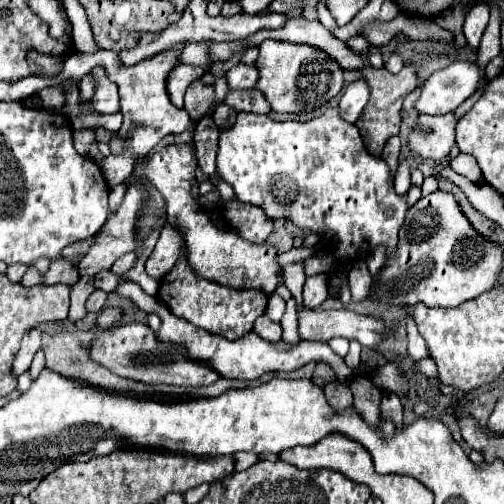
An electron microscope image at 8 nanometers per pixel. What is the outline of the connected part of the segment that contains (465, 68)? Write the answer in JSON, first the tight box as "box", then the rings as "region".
{"box":[415,60,483,114],"region":[[[457,60],[435,72],[425,84],[415,108],[423,114],[447,114],[463,104],[479,86],[483,70],[477,62]]]}

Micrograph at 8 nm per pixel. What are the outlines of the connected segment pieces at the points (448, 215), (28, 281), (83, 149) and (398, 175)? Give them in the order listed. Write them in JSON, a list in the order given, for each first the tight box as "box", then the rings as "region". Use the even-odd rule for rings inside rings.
[{"box":[373,190,501,308],"region":[[[435,190],[409,208],[399,230],[395,258],[373,278],[373,298],[395,306],[423,302],[435,308],[455,308],[491,290],[501,276],[501,264],[501,246],[471,226],[451,192]]]},{"box":[21,266,43,286],"region":[[[29,266],[29,270],[25,272],[25,276],[21,280],[23,286],[35,286],[41,284],[41,282],[43,282],[43,274],[39,274],[35,266]]]},{"box":[73,128,97,156],"region":[[[93,128],[75,130],[75,132],[73,132],[75,150],[77,150],[81,156],[85,156],[85,154],[89,152],[89,148],[91,148],[91,142],[95,142],[95,138],[97,138],[97,134],[95,134],[95,130],[93,130]]]},{"box":[395,158,411,194],"region":[[[399,158],[397,164],[397,172],[395,172],[395,192],[397,194],[405,194],[411,186],[411,178],[409,178],[409,162],[407,158]]]}]

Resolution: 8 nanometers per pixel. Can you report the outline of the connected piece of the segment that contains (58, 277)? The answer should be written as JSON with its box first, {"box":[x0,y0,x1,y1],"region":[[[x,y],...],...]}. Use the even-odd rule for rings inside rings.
{"box":[50,258,79,286],"region":[[[61,258],[50,265],[50,285],[62,283],[75,286],[79,280],[79,270],[65,258]]]}

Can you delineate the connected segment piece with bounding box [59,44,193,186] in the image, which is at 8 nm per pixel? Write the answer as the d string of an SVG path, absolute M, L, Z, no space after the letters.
M185 44L173 46L171 50L159 52L135 66L119 66L114 52L103 49L93 52L93 54L75 54L65 60L65 66L61 68L63 74L59 74L61 80L69 78L69 76L81 78L83 74L87 74L91 70L91 64L103 64L107 70L107 76L119 86L121 114L123 114L123 126L121 126L119 134L125 138L125 154L107 156L101 166L103 176L111 186L127 180L133 172L131 166L135 166L135 162L139 158L147 156L165 134L181 134L191 128L191 124L193 124L191 116L185 110L177 110L167 96L167 74L179 64L179 56L181 56L183 48L185 48Z

